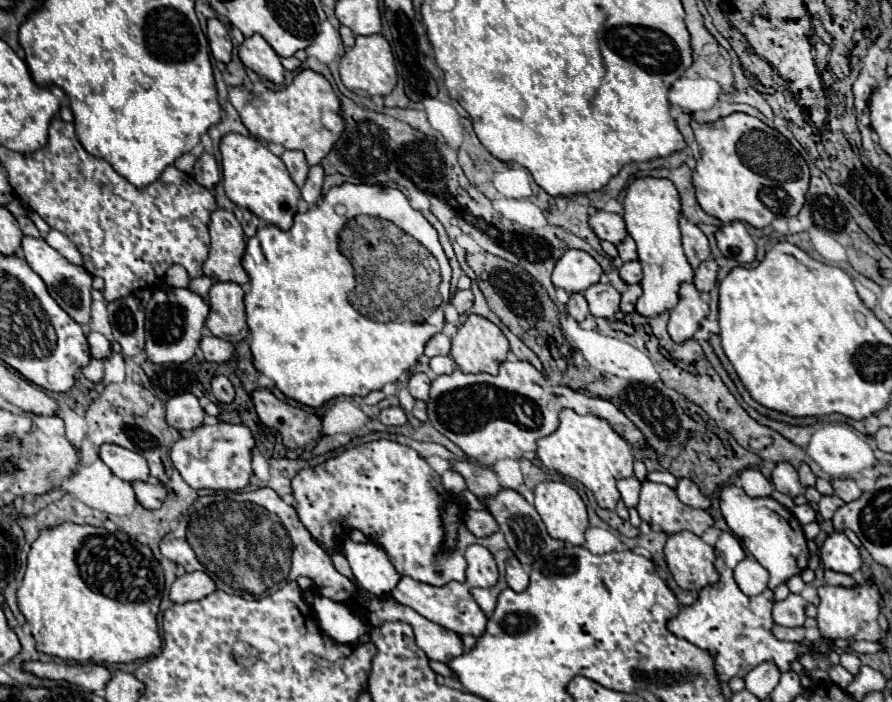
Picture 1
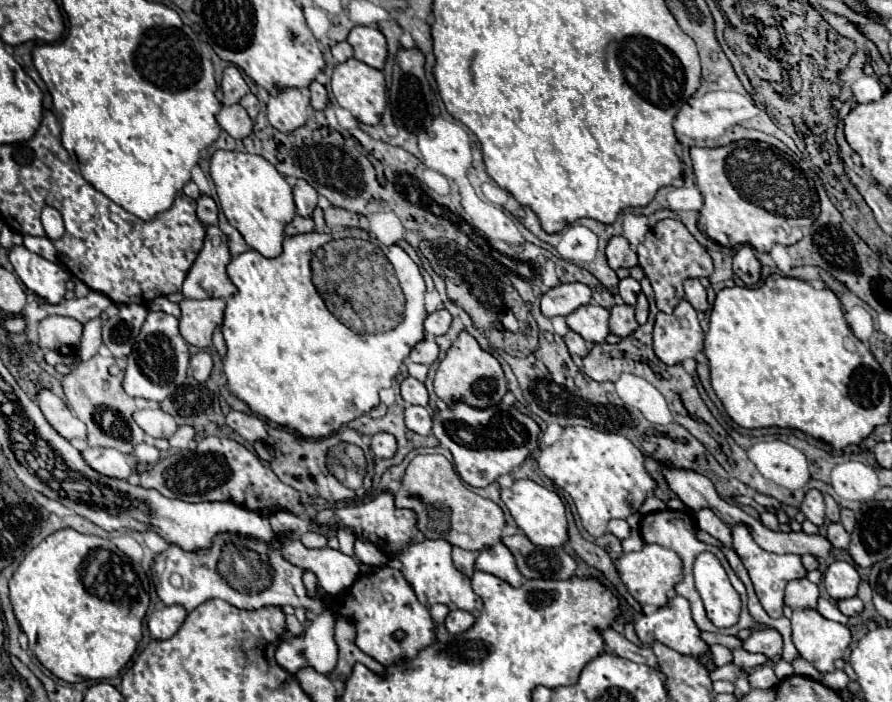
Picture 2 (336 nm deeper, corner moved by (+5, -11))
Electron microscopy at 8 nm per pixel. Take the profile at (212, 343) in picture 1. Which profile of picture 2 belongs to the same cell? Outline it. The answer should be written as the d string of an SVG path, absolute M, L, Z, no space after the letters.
M199 350L197 354L191 356L191 376L197 380L197 382L205 382L213 370L213 358L209 356L209 352L205 350Z

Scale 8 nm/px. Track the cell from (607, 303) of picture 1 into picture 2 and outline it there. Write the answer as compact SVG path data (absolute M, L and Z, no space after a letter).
M595 302L585 304L567 316L567 326L587 342L605 342L605 336L609 334L609 310Z

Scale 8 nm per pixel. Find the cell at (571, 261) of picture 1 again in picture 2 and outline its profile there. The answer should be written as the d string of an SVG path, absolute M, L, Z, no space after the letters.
M569 282L559 284L551 290L547 290L541 296L541 312L547 318L553 316L567 316L573 310L577 310L583 304L591 302L591 288L581 282Z

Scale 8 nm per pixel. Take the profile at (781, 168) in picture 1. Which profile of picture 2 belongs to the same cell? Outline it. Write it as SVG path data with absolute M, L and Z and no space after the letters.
M753 140L719 148L691 148L695 182L705 198L697 228L721 246L749 244L769 252L773 244L791 246L819 216L819 196L801 166L783 150Z

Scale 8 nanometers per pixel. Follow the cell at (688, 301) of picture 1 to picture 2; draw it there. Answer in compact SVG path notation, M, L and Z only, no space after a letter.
M681 300L671 314L657 314L653 348L663 364L679 364L685 358L693 358L703 350L703 338L697 312L687 300Z

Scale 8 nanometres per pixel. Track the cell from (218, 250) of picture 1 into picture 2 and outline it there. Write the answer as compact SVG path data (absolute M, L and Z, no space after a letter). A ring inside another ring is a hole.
M207 228L205 246L193 262L185 282L183 296L185 298L229 298L237 292L235 284L227 276L227 264L231 262L227 236L217 228ZM213 238L221 242L215 246Z

